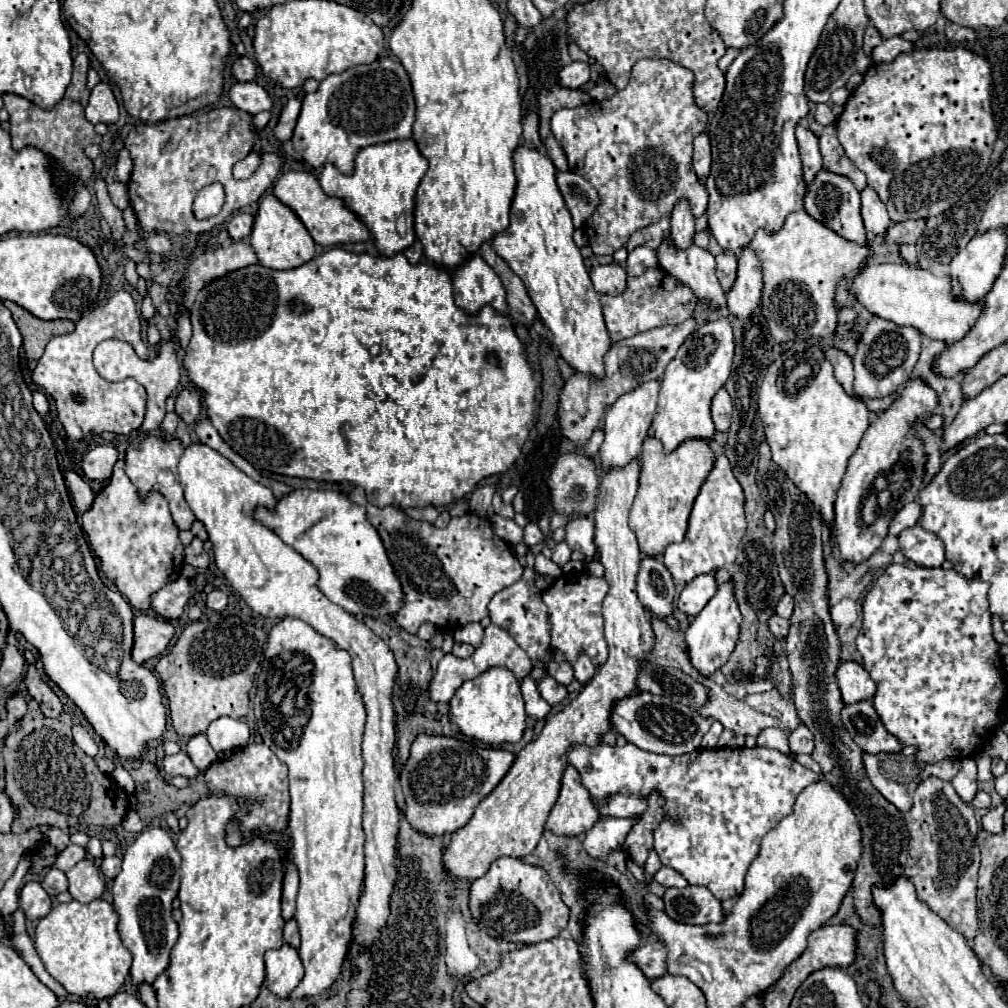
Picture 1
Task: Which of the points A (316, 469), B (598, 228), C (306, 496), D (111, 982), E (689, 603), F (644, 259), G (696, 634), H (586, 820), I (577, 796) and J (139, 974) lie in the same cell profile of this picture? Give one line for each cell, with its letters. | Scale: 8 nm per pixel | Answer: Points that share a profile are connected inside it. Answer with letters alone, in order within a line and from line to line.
A
B
C
D
E
F
G
H I
J

